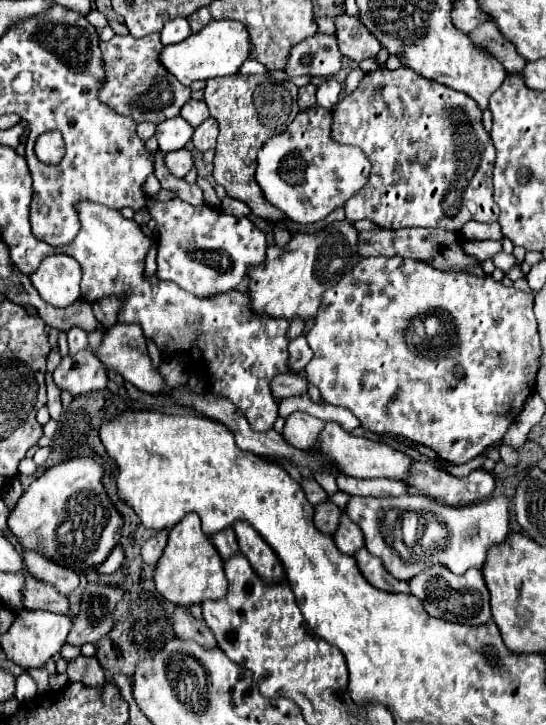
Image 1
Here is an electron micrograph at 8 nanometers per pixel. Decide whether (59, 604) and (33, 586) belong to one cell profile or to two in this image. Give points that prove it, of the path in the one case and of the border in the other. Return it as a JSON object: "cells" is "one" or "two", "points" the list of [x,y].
{"cells":"one","points":[[52,606]]}

